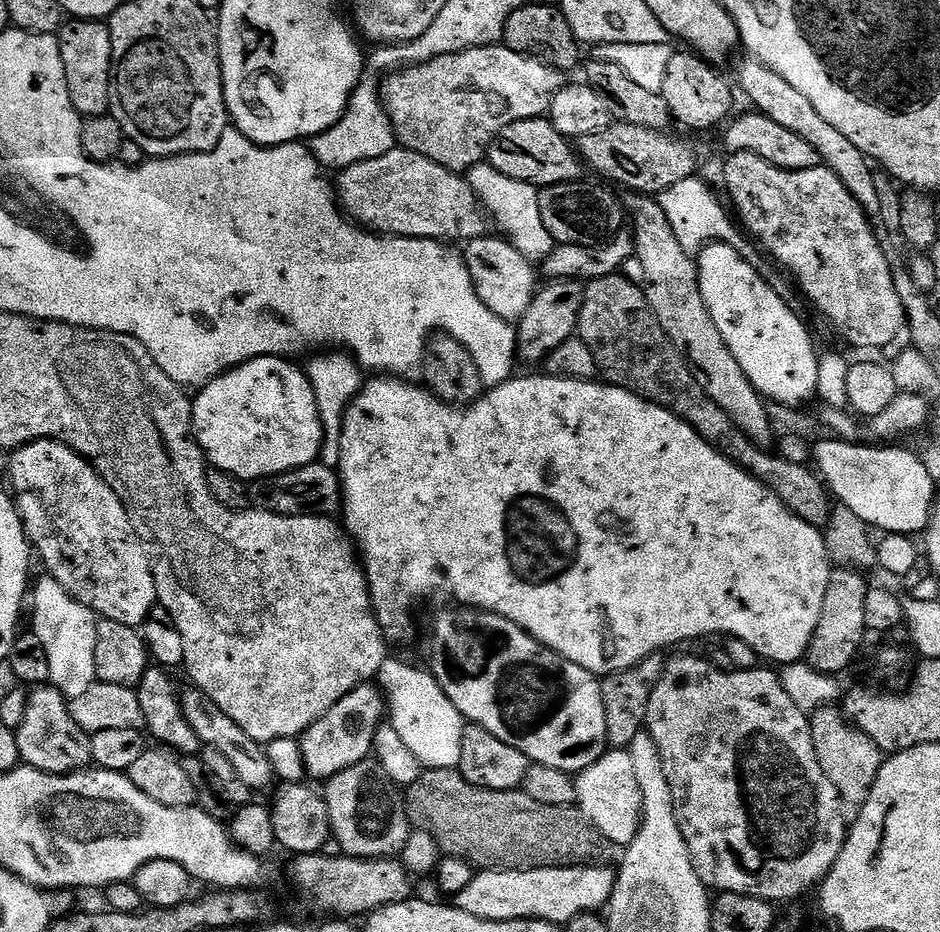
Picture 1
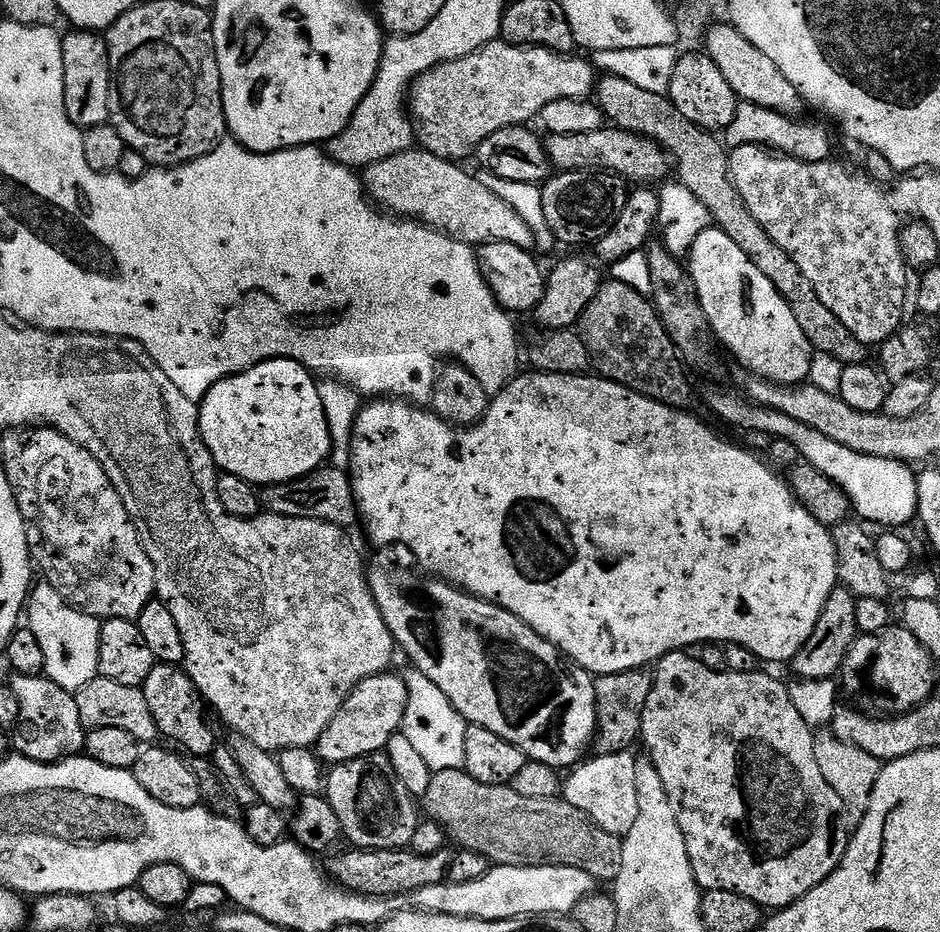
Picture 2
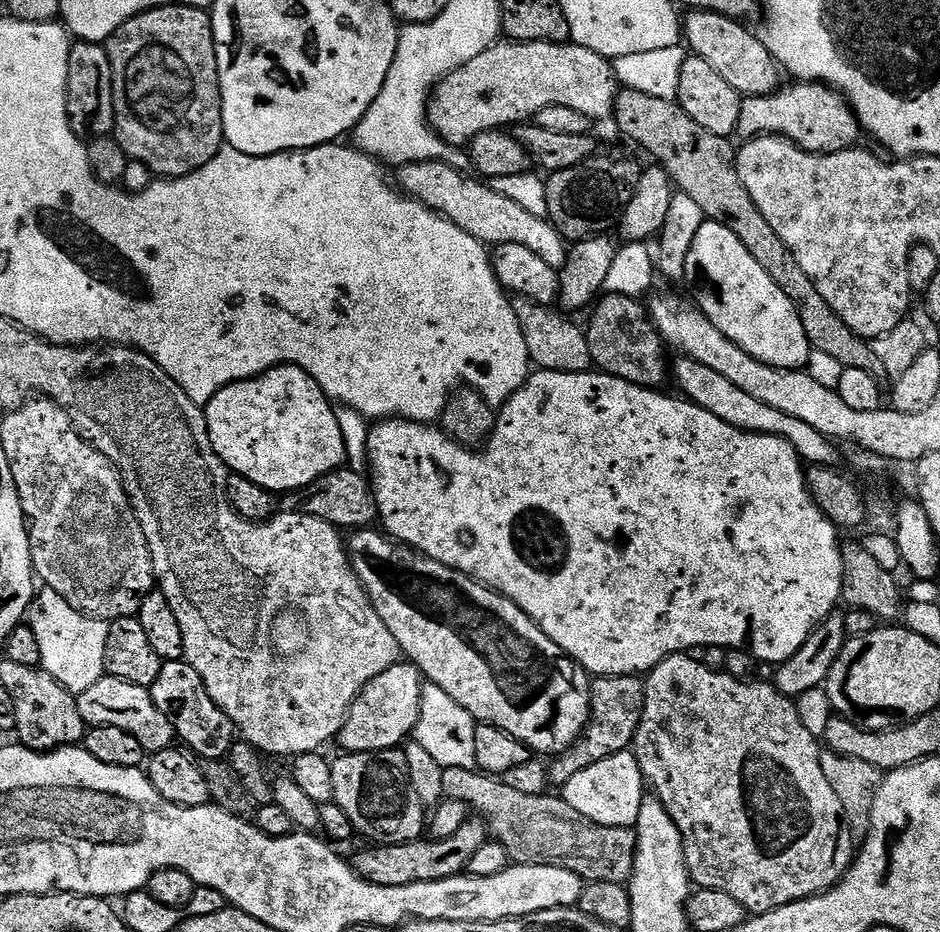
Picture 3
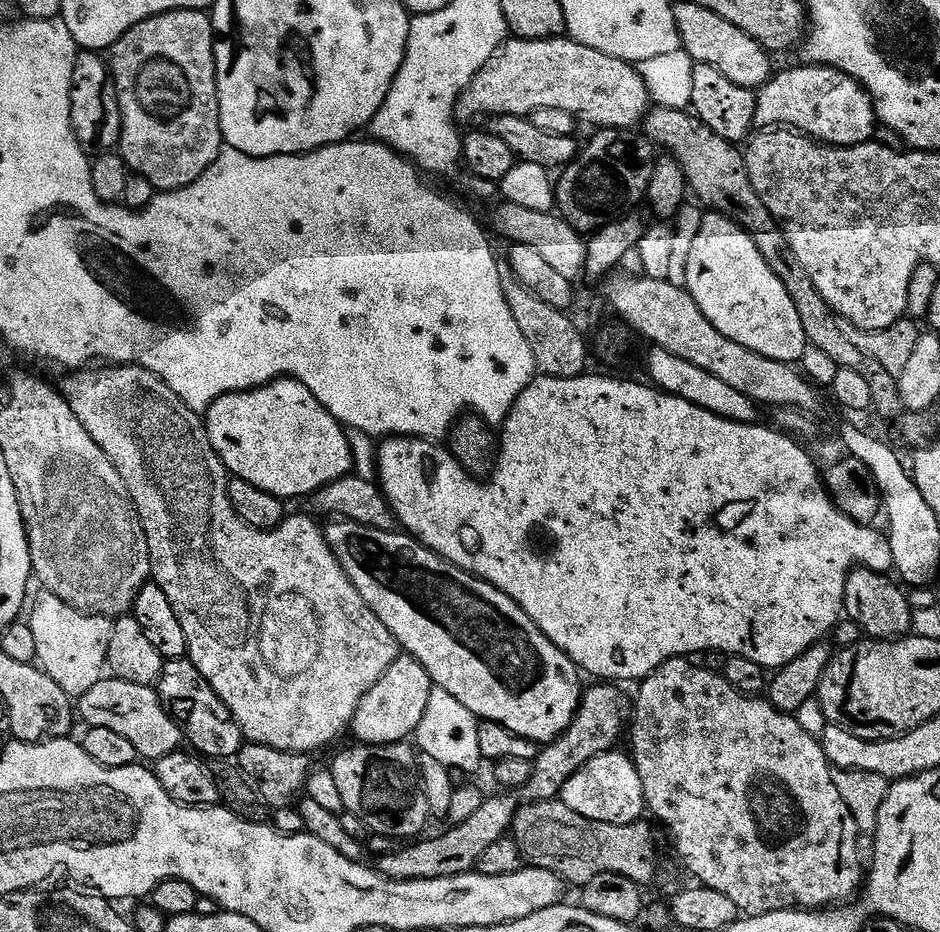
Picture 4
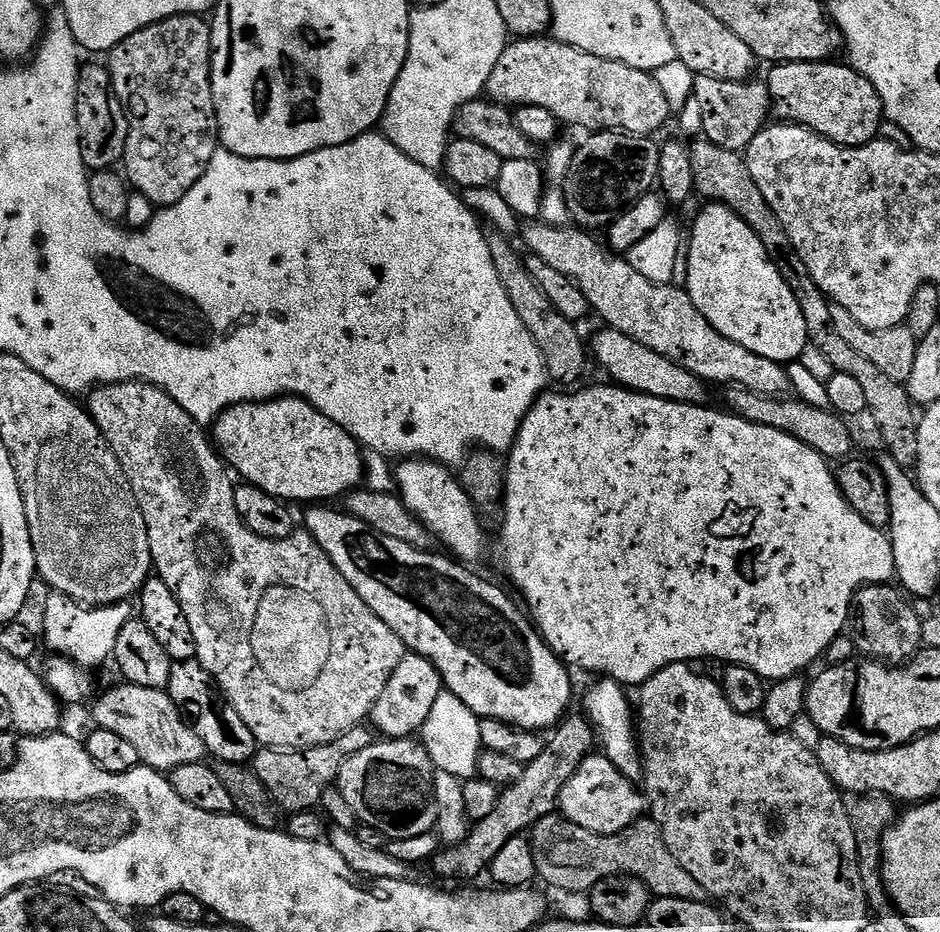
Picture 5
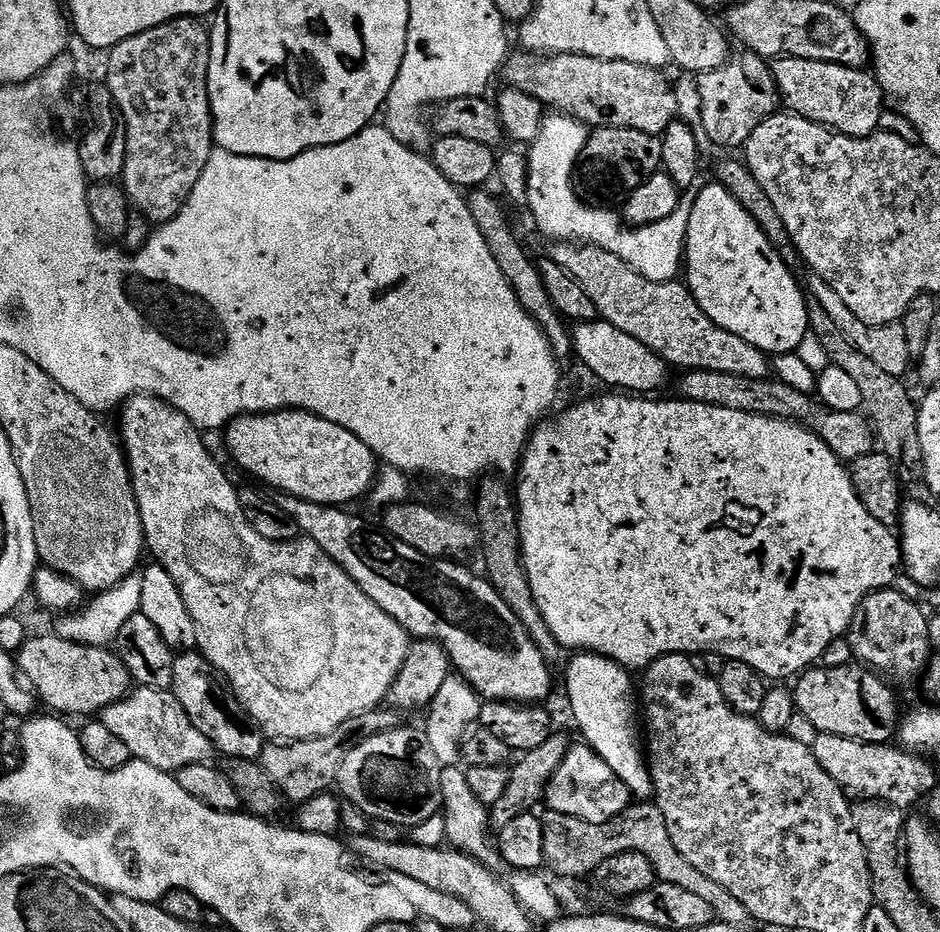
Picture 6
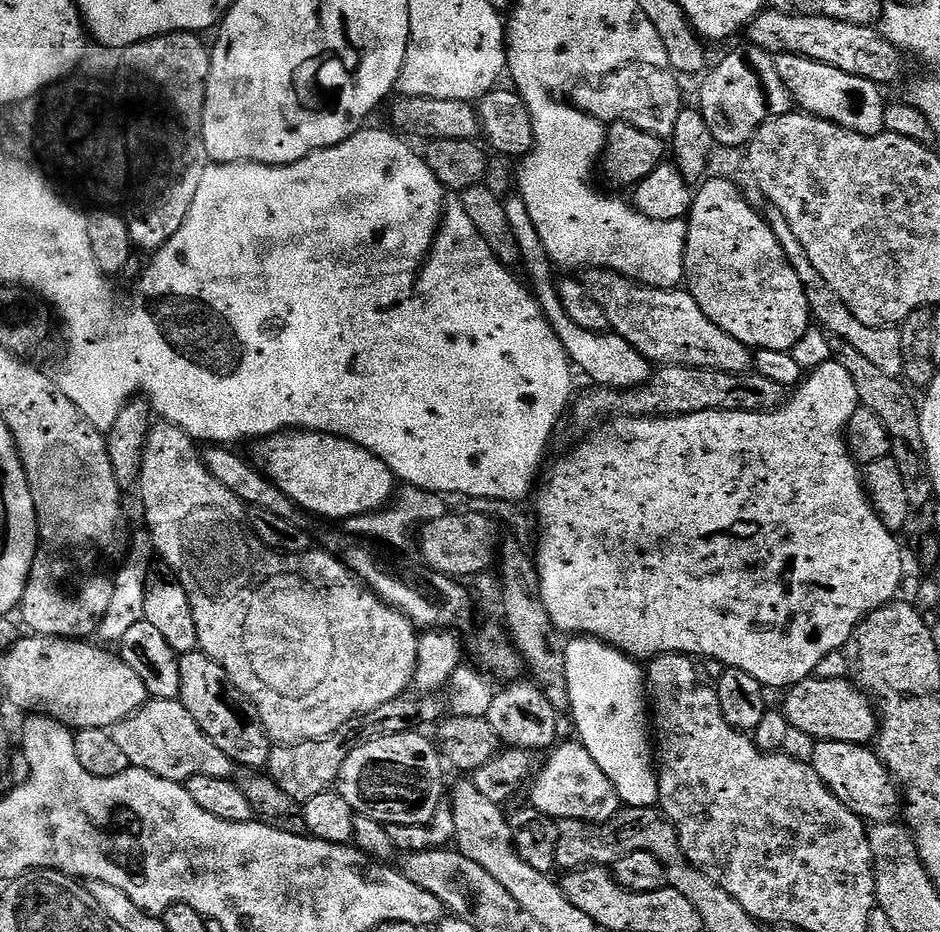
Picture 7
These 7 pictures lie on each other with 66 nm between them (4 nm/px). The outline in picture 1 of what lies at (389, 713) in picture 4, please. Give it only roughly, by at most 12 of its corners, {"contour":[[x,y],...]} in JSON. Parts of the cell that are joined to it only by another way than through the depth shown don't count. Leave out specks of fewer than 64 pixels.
{"contour":[[360,684],[299,737],[326,782],[373,755],[386,697]]}

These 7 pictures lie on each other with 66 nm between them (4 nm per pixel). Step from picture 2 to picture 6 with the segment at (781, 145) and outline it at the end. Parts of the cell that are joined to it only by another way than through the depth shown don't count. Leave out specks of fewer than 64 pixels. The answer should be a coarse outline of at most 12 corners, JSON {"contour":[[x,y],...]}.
{"contour":[[789,56],[771,70],[783,107],[842,136],[881,127],[875,75]]}

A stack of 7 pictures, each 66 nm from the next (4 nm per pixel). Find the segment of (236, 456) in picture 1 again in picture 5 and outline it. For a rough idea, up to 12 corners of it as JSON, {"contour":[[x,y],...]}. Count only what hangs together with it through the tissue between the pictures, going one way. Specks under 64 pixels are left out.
{"contour":[[299,396],[235,404],[214,444],[241,481],[332,502],[361,445]]}

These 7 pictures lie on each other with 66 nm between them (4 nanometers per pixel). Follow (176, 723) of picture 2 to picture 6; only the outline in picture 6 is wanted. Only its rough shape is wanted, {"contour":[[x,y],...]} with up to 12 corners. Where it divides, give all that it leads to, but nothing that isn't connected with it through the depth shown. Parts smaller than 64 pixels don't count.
{"contour":[[199,651],[172,661],[171,695],[221,757],[256,762],[265,737]]}

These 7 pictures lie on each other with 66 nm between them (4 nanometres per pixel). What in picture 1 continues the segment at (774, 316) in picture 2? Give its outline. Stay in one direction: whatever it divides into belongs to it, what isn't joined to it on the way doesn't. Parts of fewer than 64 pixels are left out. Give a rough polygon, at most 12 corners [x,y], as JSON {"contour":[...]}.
{"contour":[[729,244],[700,289],[742,374],[773,405],[816,396],[808,328]]}

